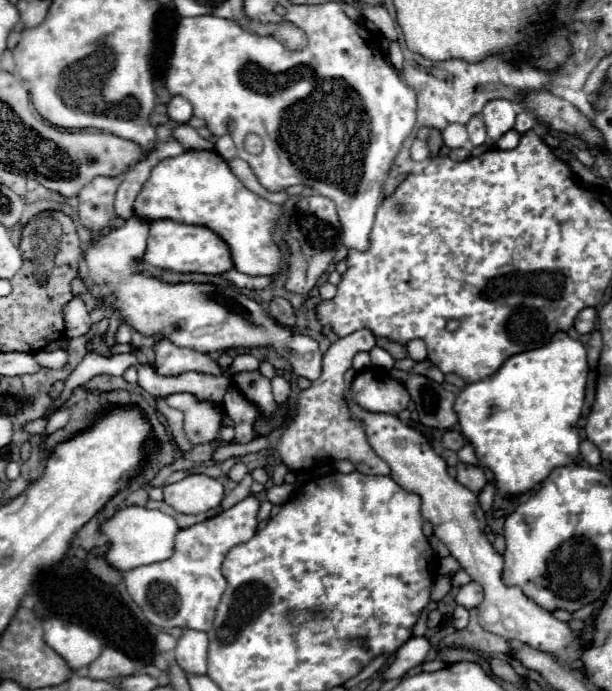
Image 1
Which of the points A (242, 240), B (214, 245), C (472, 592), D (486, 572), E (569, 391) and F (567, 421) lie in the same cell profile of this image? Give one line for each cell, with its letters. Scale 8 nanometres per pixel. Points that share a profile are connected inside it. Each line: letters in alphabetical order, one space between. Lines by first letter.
A
B
C
D
E F

